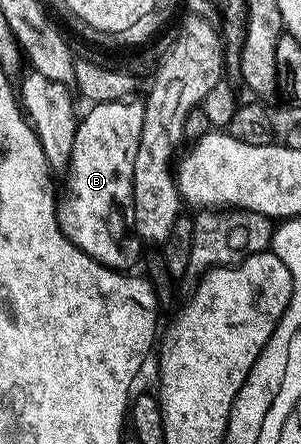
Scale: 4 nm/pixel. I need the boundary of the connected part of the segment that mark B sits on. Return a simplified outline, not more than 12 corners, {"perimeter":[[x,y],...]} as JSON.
{"perimeter":[[141,101],[81,115],[58,223],[112,270],[143,257],[128,215]]}

